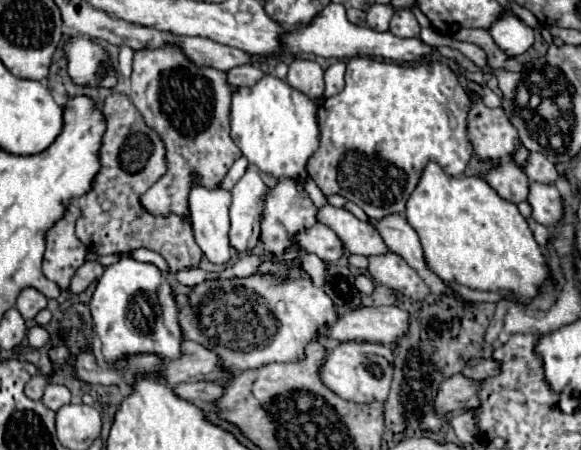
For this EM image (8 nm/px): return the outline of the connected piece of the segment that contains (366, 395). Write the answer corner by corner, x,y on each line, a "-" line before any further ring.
344,342
328,352
326,362
320,370
320,378
340,398
358,404
368,404
372,400
386,402
392,382
392,372
394,372
394,354
388,346
370,344
370,342

